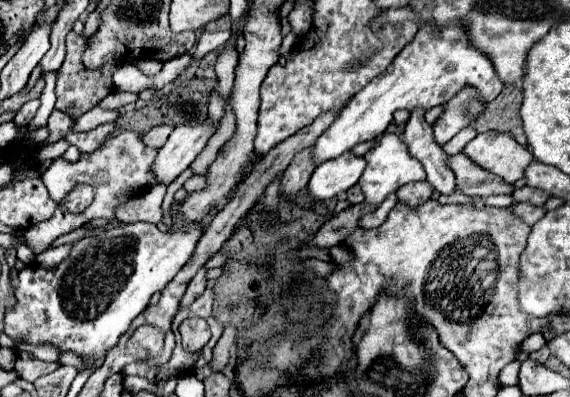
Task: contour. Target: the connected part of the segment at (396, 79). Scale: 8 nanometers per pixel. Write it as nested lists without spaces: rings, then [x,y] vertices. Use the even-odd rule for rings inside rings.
[[[426,24],[422,30],[418,30],[414,40],[402,48],[394,62],[380,76],[376,76],[376,80],[370,80],[370,84],[352,96],[330,128],[310,146],[314,166],[348,152],[358,142],[368,142],[380,136],[388,128],[396,110],[414,112],[416,108],[428,110],[432,106],[446,104],[466,86],[480,92],[480,102],[492,102],[502,92],[502,82],[496,76],[492,62],[482,52],[476,52],[466,44],[462,28],[448,26],[442,30],[440,38],[436,38],[434,32],[434,24]]]

